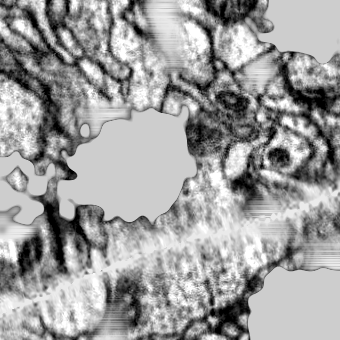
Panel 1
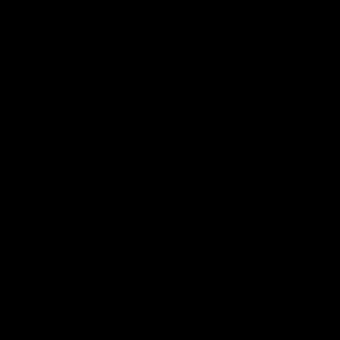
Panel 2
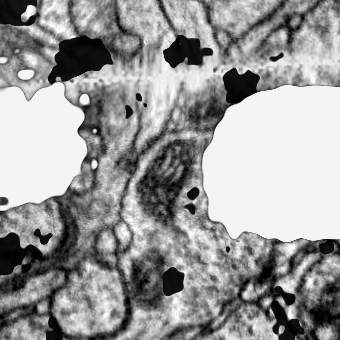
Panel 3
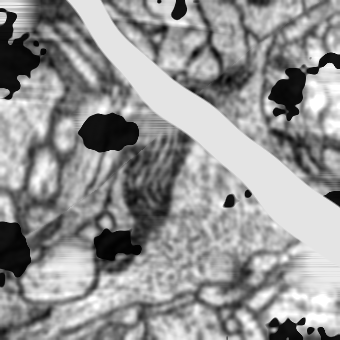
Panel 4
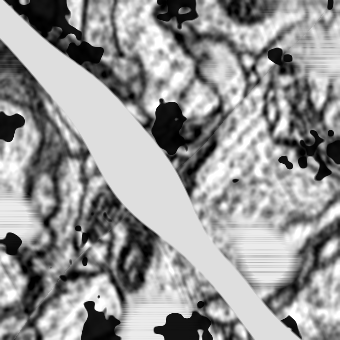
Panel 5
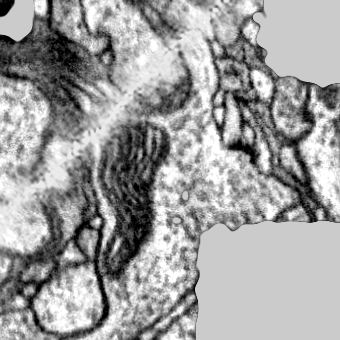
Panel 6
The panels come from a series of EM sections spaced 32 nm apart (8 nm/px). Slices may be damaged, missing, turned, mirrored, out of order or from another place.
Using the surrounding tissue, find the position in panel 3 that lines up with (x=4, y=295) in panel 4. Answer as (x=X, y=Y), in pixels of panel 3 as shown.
(x=40, y=334)

